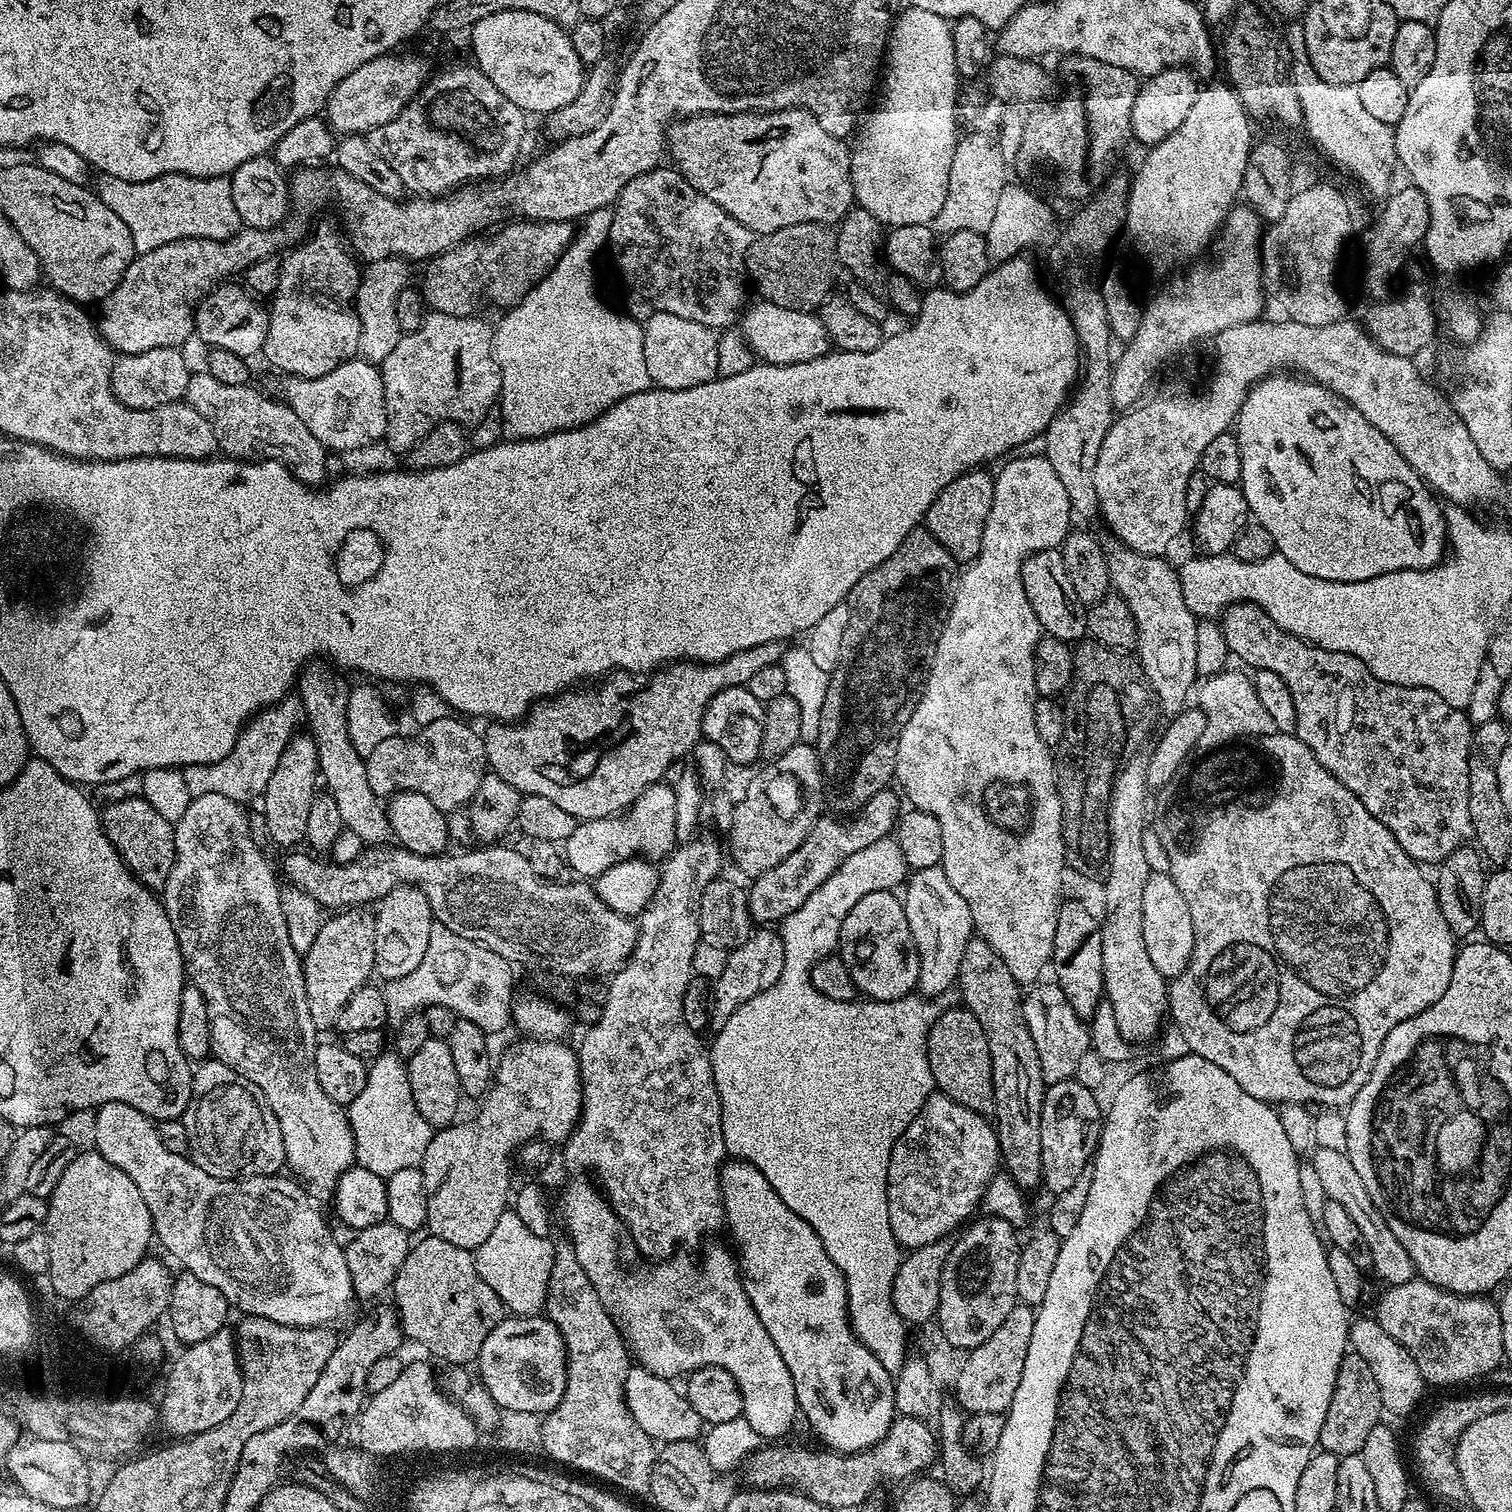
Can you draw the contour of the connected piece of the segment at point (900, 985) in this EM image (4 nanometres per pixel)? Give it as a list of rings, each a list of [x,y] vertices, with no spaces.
[[[895,891],[866,894],[846,914],[840,931],[838,955],[843,960],[846,970],[850,970],[850,978],[854,978],[854,986],[861,997],[869,1001],[900,1000],[903,996],[911,996],[918,988],[918,950],[914,946],[914,934],[910,934],[910,922],[906,922],[904,901]]]

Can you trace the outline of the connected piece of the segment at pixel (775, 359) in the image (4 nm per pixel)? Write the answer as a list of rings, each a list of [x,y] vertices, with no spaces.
[[[756,302],[743,313],[744,330],[742,336],[765,364],[809,364],[817,356],[826,356],[830,351],[828,333],[819,315],[776,308],[765,302]]]

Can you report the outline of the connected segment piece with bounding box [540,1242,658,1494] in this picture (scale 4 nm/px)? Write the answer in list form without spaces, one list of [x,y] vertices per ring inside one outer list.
[[[571,1242],[563,1243],[557,1243],[552,1250],[552,1269],[543,1311],[548,1319],[554,1322],[554,1326],[558,1326],[564,1339],[566,1386],[558,1406],[554,1406],[554,1410],[550,1410],[543,1417],[540,1447],[543,1455],[546,1454],[550,1459],[565,1464],[564,1468],[573,1473],[595,1478],[616,1490],[625,1488],[628,1492],[644,1494],[649,1491],[652,1464],[656,1460],[658,1448],[652,1437],[646,1434],[646,1430],[642,1430],[642,1426],[634,1422],[624,1401],[624,1383],[630,1367],[630,1353],[624,1345],[620,1331],[616,1329],[611,1314],[602,1306],[590,1278],[586,1278],[582,1262],[578,1262],[578,1254],[574,1254],[574,1246]]]

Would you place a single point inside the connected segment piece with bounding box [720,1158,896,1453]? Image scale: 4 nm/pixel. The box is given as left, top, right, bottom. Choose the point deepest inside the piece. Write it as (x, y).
(847, 1396)

